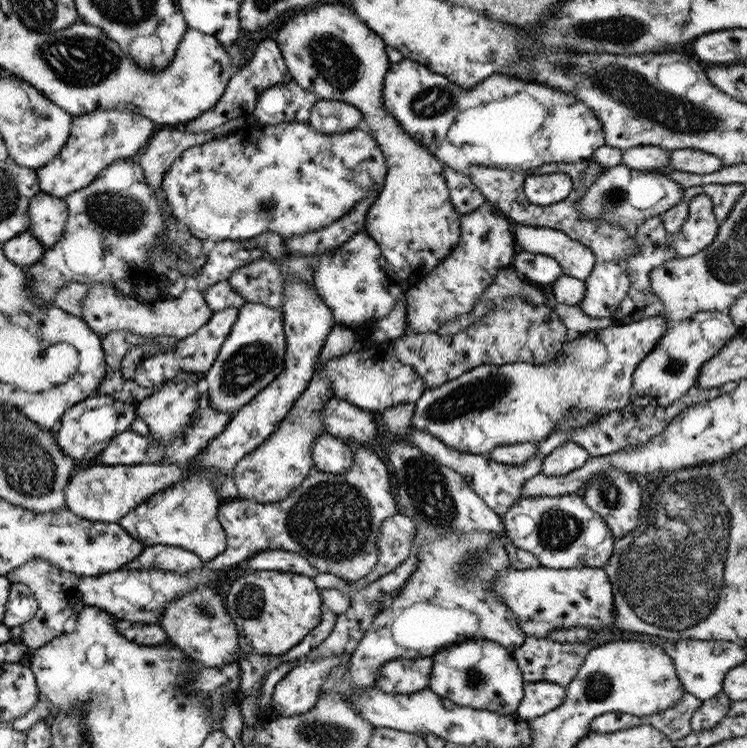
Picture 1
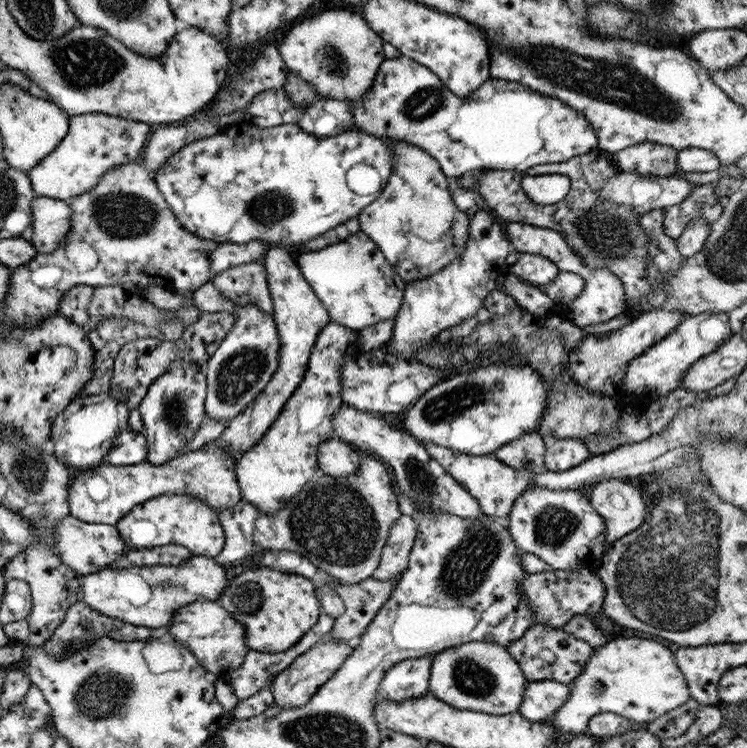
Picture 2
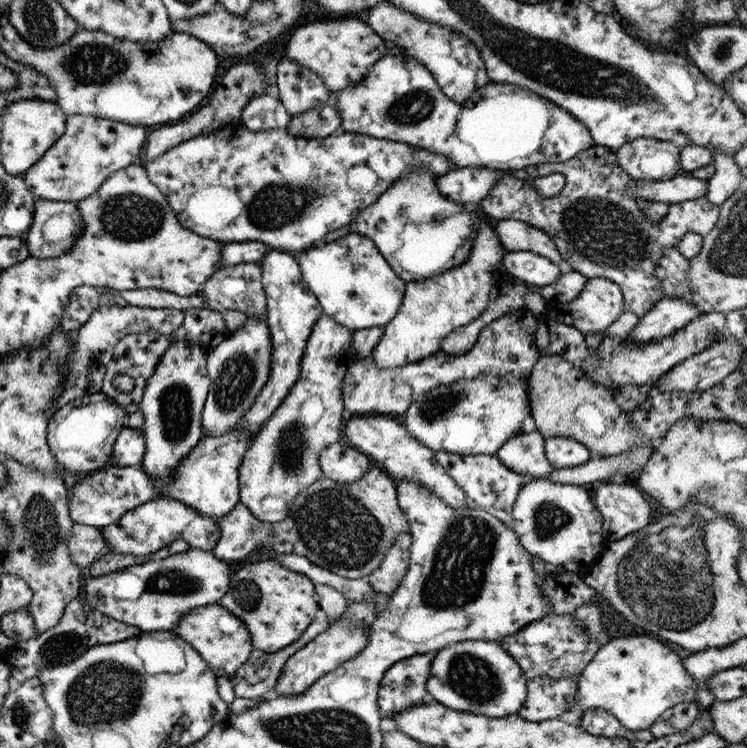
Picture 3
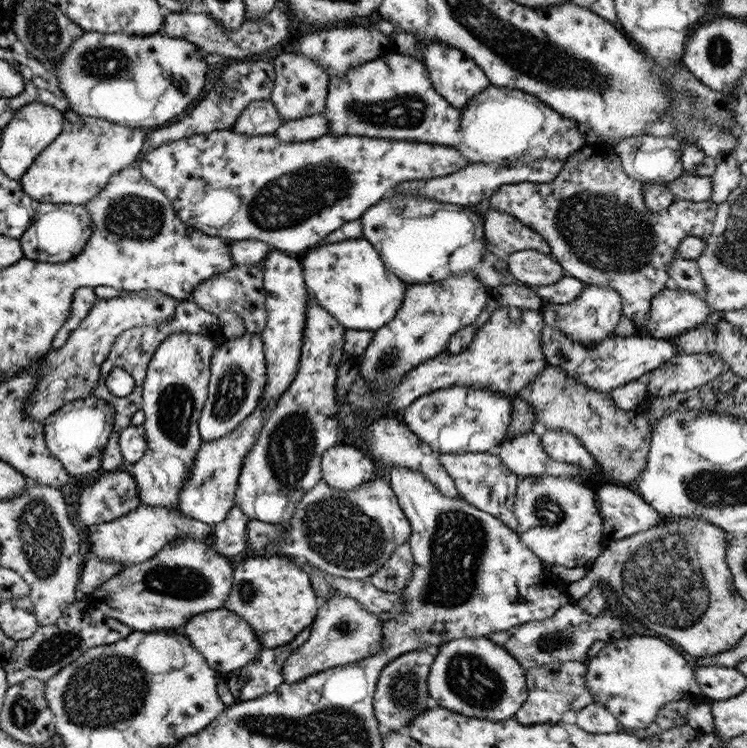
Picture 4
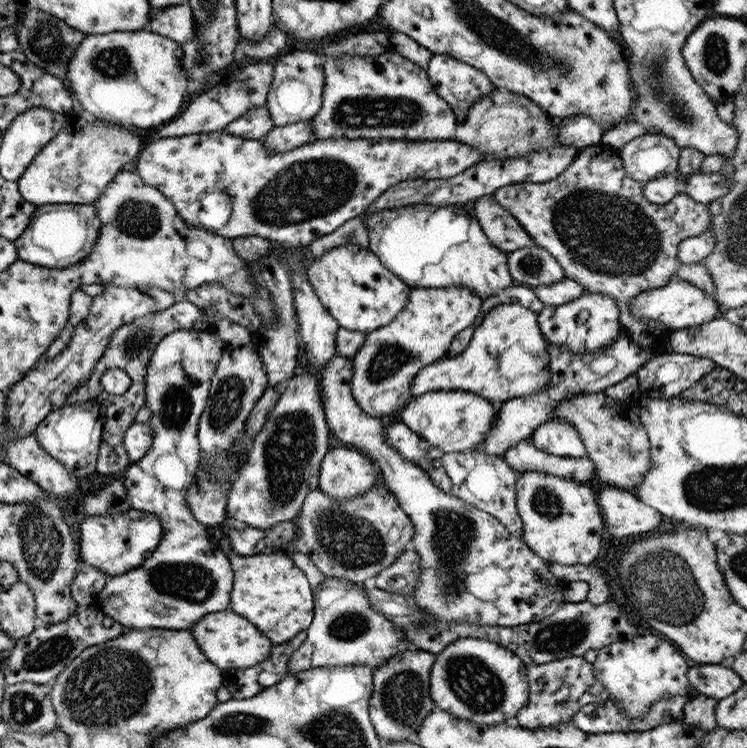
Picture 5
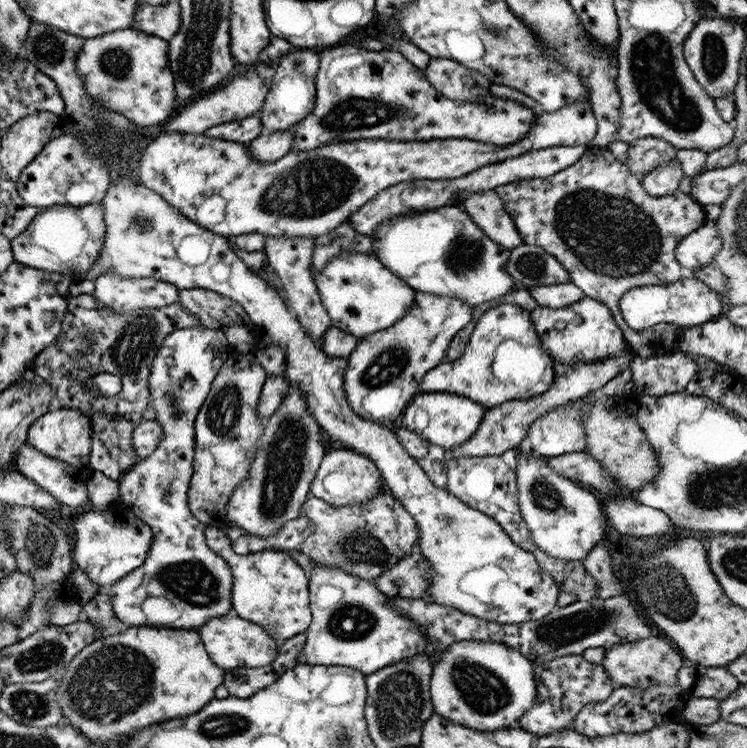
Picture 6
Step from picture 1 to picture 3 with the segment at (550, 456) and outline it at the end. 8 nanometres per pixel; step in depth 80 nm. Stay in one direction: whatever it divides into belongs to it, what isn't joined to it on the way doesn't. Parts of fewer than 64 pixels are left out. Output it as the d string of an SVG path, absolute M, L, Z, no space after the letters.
M551 436L544 439L544 455L554 469L571 468L583 465L592 456L583 444L565 438L565 436Z

